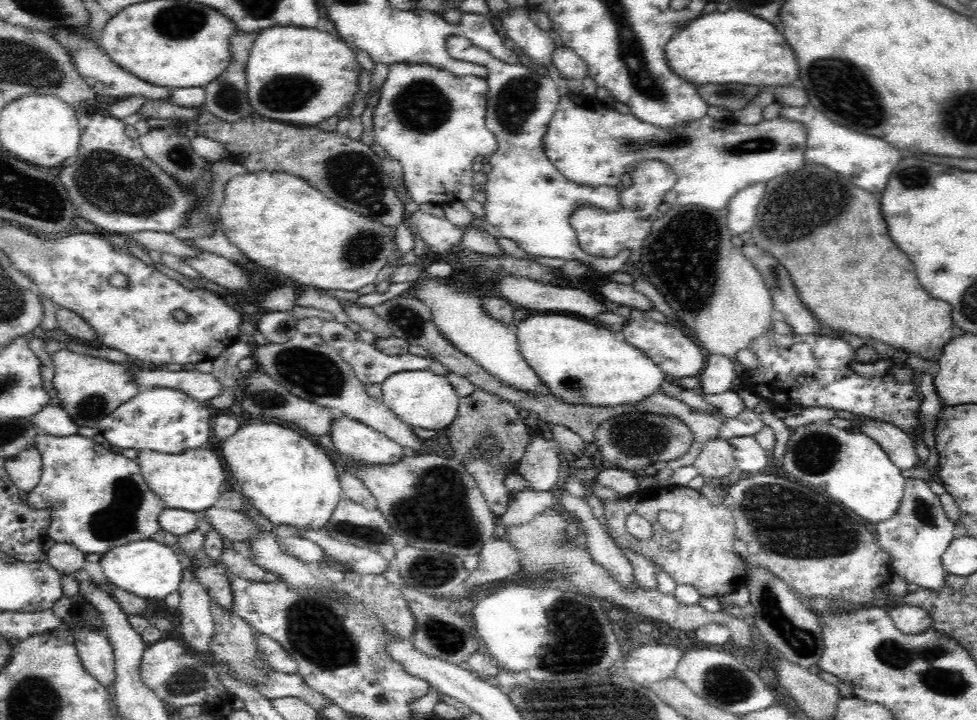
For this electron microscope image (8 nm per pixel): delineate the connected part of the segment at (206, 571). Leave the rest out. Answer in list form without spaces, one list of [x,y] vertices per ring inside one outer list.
[[[213,561],[211,565],[197,567],[194,570],[194,577],[206,587],[211,601],[216,601],[224,609],[232,609],[233,592],[226,570],[224,563]]]

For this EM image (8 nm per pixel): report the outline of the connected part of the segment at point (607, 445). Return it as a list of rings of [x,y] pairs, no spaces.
[[[629,410],[602,421],[594,436],[601,455],[618,469],[639,472],[658,460],[676,460],[690,448],[693,435],[682,419],[672,415],[649,413],[646,410]]]

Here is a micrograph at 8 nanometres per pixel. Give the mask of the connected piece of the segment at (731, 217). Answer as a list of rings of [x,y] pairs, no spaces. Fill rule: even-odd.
[[[752,184],[750,187],[737,192],[732,200],[728,201],[728,228],[732,234],[749,232],[754,226],[754,212],[762,200],[762,186]]]

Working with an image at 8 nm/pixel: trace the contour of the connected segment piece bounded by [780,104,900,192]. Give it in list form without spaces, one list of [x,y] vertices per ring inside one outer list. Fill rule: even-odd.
[[[810,104],[800,107],[782,105],[780,116],[802,121],[802,124],[805,124],[806,152],[804,158],[806,158],[806,162],[822,164],[822,166],[842,174],[846,180],[850,180],[852,184],[856,184],[858,188],[868,190],[868,192],[882,192],[886,188],[890,172],[899,163],[899,149],[876,136],[866,136],[862,132],[854,132],[850,128],[842,128],[842,126],[834,124],[821,112],[814,110]]]

